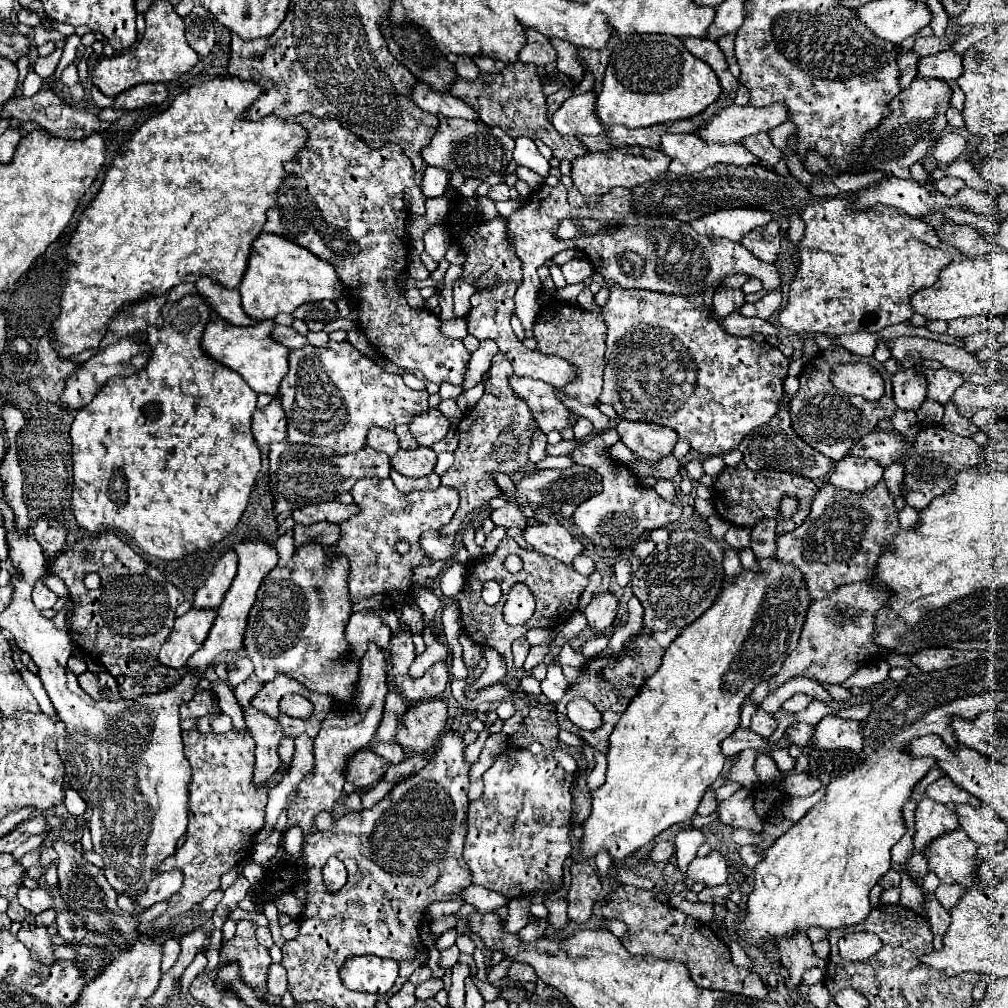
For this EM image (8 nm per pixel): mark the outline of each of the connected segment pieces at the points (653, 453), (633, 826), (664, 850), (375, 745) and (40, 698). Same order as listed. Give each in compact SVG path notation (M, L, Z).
M621 421L617 425L621 441L643 461L659 461L671 453L677 443L675 431L653 423Z
M763 559L759 561L759 567L763 571L763 575L755 575L751 571L741 571L741 575L737 577L737 581L733 585L727 585L725 591L719 595L719 599L687 629L683 629L683 633L665 649L663 661L659 665L659 669L643 683L643 687L639 689L639 693L635 695L635 699L631 699L627 711L621 715L621 719L617 721L611 737L609 737L609 749L607 749L607 773L605 773L605 783L591 791L591 813L583 823L583 837L579 839L579 855L581 857L595 857L599 851L607 851L613 861L623 861L629 855L633 855L635 851L639 851L641 847L649 845L661 831L669 829L675 823L681 821L691 821L693 815L697 813L697 807L707 791L707 787L719 777L725 757L721 753L721 739L725 739L727 735L731 735L731 731L735 731L739 727L739 713L741 713L741 705L745 701L745 697L765 679L771 679L773 675L779 673L783 661L787 659L787 655L797 647L799 641L799 633L801 627L805 623L805 611L811 603L811 597L807 593L807 585L803 583L803 575L799 575L799 571L795 571L795 567L791 565L783 565L777 559Z
M663 841L663 843L657 843L651 851L649 851L649 859L651 861L659 861L659 863L667 863L669 857L675 853L675 847L671 841Z
M373 739L369 743L369 749L381 757L385 757L389 763L399 763L403 761L403 747L399 743L381 743L377 739Z
M11 639L9 643L11 643L11 649L13 649L13 659L15 659L15 663L19 665L19 671L21 671L21 675L23 675L23 681L25 681L25 683L27 683L27 687L33 691L33 697L37 699L37 703L39 703L41 711L43 711L45 715L49 715L49 717L57 719L57 713L55 713L55 709L53 709L53 705L51 705L51 701L49 701L47 693L43 691L41 679L39 679L35 673L31 673L31 671L27 671L27 673L25 673L25 667L23 667L23 663L19 663L19 655L17 655L17 651L15 651L15 645L13 645L15 641Z

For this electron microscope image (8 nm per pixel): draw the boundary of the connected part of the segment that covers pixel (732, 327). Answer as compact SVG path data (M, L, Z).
M735 311L731 317L719 321L723 323L723 327L727 329L727 333L731 335L755 335L755 333L761 333L761 335L777 335L777 327L765 319L759 319L759 317L743 317L739 311Z

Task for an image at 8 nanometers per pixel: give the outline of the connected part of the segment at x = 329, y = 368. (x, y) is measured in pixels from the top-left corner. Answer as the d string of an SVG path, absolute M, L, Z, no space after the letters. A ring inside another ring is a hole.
M329 341L327 347L313 347L305 345L303 349L289 355L289 371L281 381L279 387L279 399L281 407L287 417L287 437L291 443L303 443L303 445L317 445L327 447L339 455L355 453L365 447L365 437L369 429L381 427L381 429L393 429L397 423L411 423L411 415L417 415L419 411L427 411L427 397L429 393L425 389L415 391L409 389L401 375L385 373L373 359L359 353L349 341Z

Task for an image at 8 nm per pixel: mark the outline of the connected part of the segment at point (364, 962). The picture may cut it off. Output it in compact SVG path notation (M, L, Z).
M359 955L347 959L347 963L339 971L339 977L351 991L381 995L391 989L391 983L395 983L397 971L399 967L393 959Z

